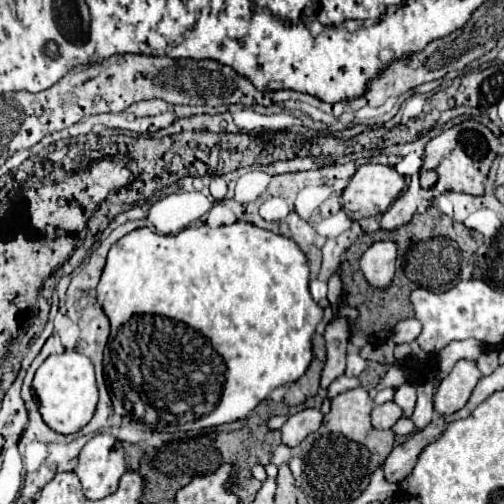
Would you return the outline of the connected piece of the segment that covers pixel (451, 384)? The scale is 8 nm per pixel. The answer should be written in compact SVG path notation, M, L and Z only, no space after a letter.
M465 359L457 361L453 371L445 379L441 379L437 387L437 393L433 399L435 411L439 415L451 415L459 411L467 403L479 379L481 379L481 373L475 361L465 361Z

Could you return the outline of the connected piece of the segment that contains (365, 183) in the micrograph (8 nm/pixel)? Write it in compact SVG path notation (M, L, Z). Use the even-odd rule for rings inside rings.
M363 165L357 169L341 195L349 219L365 219L385 213L405 189L405 179L385 165Z

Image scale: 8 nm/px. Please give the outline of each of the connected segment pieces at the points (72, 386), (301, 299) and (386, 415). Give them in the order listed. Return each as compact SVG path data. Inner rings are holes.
M77 351L49 355L35 373L33 391L37 395L39 413L45 421L45 425L61 435L71 435L71 433L77 433L79 429L83 429L91 421L99 400L93 363L89 357L85 357Z
M237 221L225 227L209 227L207 223L191 225L177 235L159 235L147 227L135 229L119 239L111 251L107 265L103 269L101 281L97 285L97 301L103 307L105 315L111 321L111 337L105 347L105 375L109 379L117 411L131 421L139 431L191 431L205 429L213 425L223 425L231 421L245 419L275 387L289 385L297 381L311 363L311 337L317 323L323 319L323 309L313 301L309 293L309 265L303 251L289 237L259 229L251 223ZM161 317L179 321L179 323L161 323Z
M393 401L383 403L383 405L375 405L373 415L371 415L373 427L375 429L391 429L399 421L401 415L403 415L403 409Z

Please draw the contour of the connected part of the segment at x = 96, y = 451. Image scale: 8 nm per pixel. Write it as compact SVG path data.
M101 433L89 439L81 449L75 473L81 479L87 499L103 499L117 491L125 469L123 445L115 437Z

